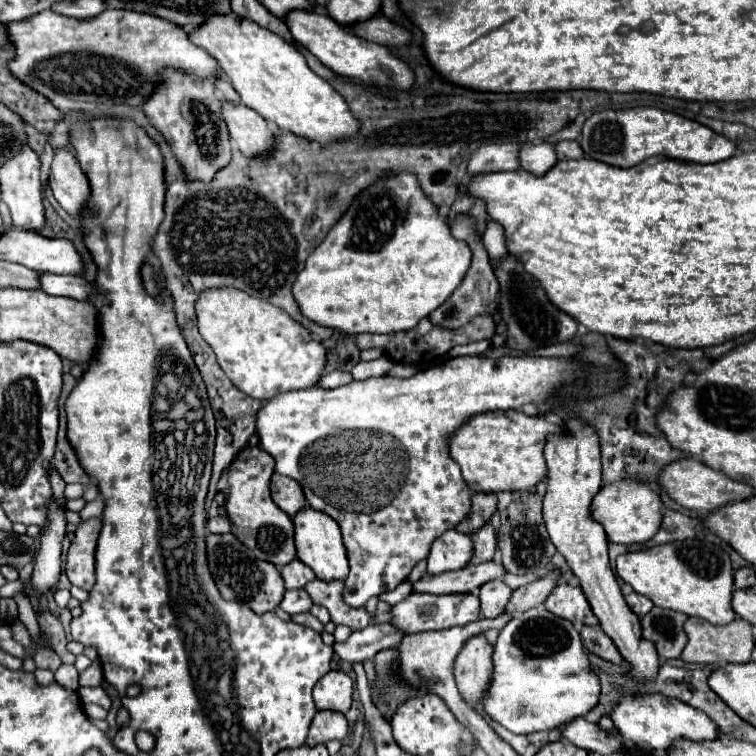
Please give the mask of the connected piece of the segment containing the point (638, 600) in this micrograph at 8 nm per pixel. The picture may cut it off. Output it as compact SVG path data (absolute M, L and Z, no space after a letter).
M631 592L629 596L625 596L625 602L631 608L631 612L635 612L637 616L645 616L653 608L653 602L647 596L641 596L637 592Z

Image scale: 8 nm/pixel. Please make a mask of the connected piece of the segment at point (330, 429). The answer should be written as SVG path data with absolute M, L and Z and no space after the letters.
M457 356L451 360L445 360L443 364L431 366L427 370L417 372L411 378L391 378L391 376L379 376L379 378L367 378L367 380L353 380L345 386L339 388L319 388L319 386L311 386L305 390L295 390L295 392L285 392L279 396L273 396L271 400L267 400L261 410L255 416L255 428L257 428L257 436L259 436L259 446L271 454L275 458L275 472L289 476L293 480L297 480L303 488L303 494L309 502L311 508L321 510L325 514L329 514L341 528L343 532L343 542L347 548L347 556L349 556L349 576L345 580L345 590L343 590L343 600L347 606L351 608L363 608L365 602L371 596L379 596L387 590L395 590L411 572L411 568L427 558L427 552L431 548L431 540L435 540L435 536L441 536L447 528L455 528L457 520L463 520L469 512L471 506L471 490L467 488L459 466L453 464L451 456L449 456L449 436L451 432L455 432L455 428L459 428L465 420L469 420L473 414L481 414L481 412L489 412L489 410L511 410L511 408L519 408L523 404L535 404L539 406L553 390L561 388L565 382L571 382L573 376L579 376L583 370L581 364L573 364L565 358L533 358L533 356L521 356L521 358L511 358L511 356L503 356L497 360L491 358L479 358L479 356Z

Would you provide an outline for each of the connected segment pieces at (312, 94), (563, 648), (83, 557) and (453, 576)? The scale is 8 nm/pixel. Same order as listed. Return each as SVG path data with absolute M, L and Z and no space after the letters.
M233 12L213 14L199 28L193 28L189 38L217 60L221 72L239 92L241 102L259 112L273 126L291 130L297 136L307 136L319 144L351 136L359 126L355 124L347 102L331 88L331 84L319 78L291 44L253 20L235 16Z
M535 606L515 614L499 632L491 682L481 704L495 722L511 732L531 734L561 728L567 720L583 716L597 704L599 692L599 678L589 666L577 628L547 612L545 606Z
M89 518L75 530L75 540L69 546L65 574L71 584L91 590L95 584L95 546L101 532L101 520Z
M495 560L491 562L483 562L477 566L467 566L467 568L459 568L455 572L443 572L443 574L423 574L421 580L417 580L413 584L413 592L427 592L427 594L469 594L469 592L477 592L481 584L485 584L487 580L493 580L497 576L503 574L503 566Z

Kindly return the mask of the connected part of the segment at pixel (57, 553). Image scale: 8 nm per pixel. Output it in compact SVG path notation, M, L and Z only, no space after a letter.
M55 500L51 502L49 510L49 526L41 532L41 550L35 560L35 572L33 572L33 588L39 590L39 594L45 594L53 590L53 586L59 582L61 576L61 542L65 538L65 518L63 510L57 508Z

